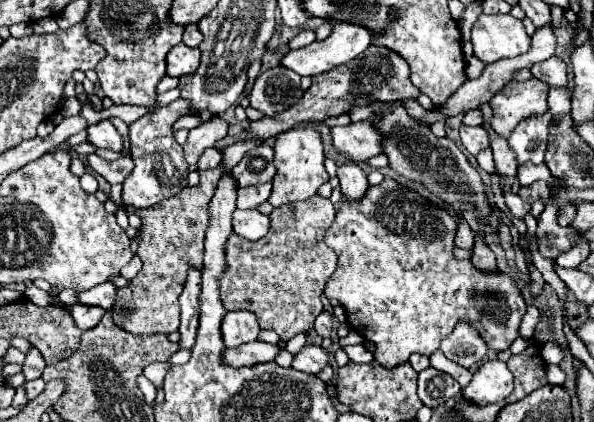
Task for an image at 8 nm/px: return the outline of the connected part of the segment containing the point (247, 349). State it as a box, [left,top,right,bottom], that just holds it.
[224,340,280,368]

